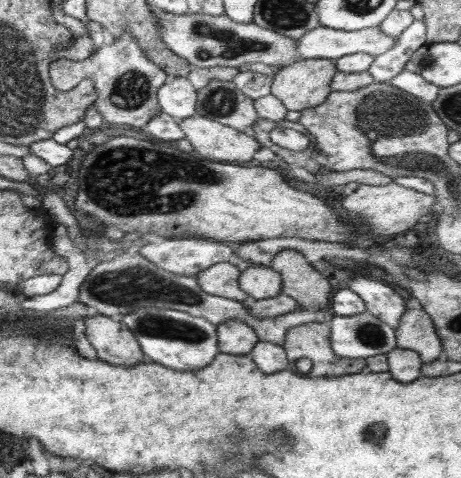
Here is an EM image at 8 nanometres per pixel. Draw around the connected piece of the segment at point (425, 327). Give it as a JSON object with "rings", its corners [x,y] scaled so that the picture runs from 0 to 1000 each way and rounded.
{"rings":[[[879,646],[855,699],[859,726],[898,732],[909,741],[915,759],[952,751],[961,736],[939,672],[918,646]]]}

